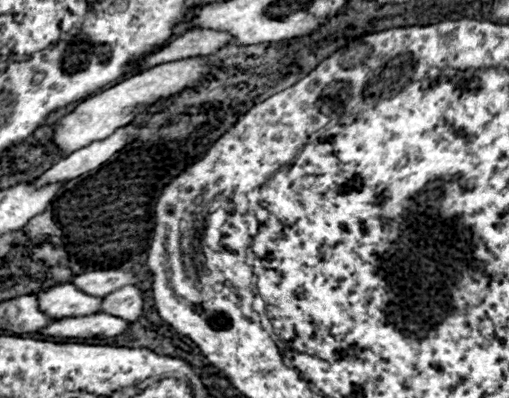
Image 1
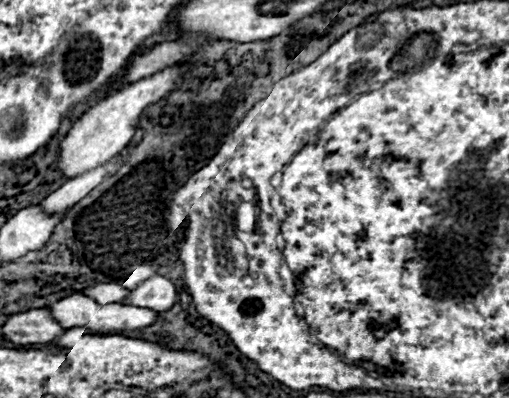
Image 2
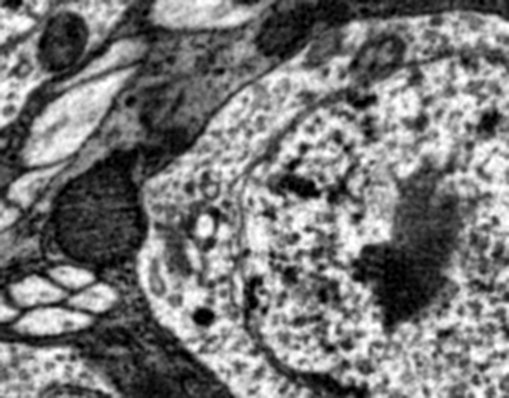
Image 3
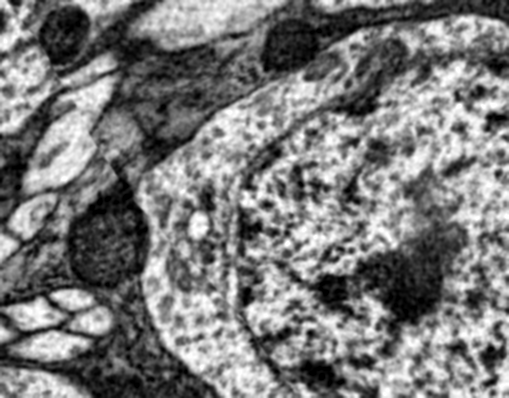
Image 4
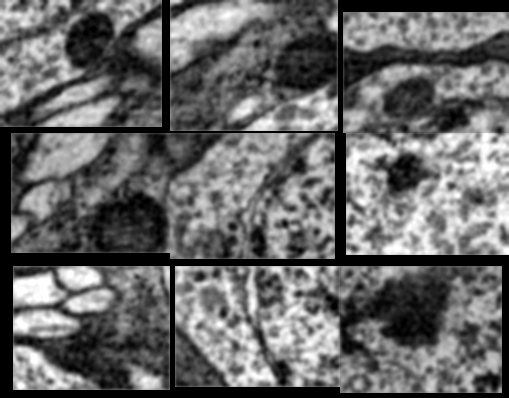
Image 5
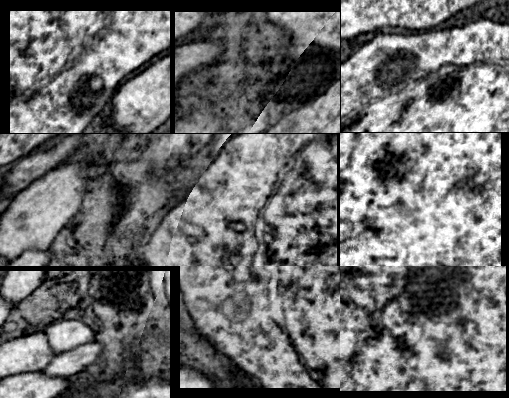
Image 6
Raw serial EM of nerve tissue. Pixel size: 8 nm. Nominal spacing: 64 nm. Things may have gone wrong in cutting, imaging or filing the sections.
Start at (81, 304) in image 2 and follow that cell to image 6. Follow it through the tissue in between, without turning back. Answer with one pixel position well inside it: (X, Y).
(27, 354)

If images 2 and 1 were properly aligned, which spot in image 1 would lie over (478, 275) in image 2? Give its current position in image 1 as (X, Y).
(438, 309)

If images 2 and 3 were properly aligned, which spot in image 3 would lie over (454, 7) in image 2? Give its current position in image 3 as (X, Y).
(421, 16)

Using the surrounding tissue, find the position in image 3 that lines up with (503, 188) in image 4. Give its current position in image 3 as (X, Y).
(500, 186)

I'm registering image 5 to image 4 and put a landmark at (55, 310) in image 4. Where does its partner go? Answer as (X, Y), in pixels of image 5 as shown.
(70, 287)

